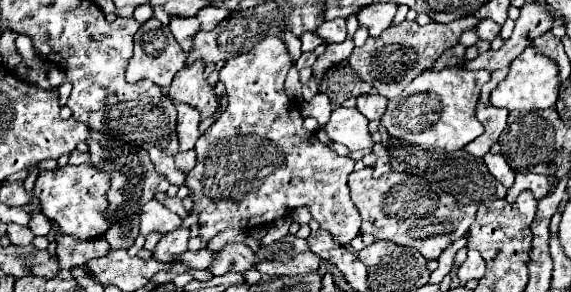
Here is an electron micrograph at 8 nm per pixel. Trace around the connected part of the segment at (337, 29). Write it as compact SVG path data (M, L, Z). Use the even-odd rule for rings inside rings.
M346 19L324 21L316 31L326 43L340 43L346 39Z

